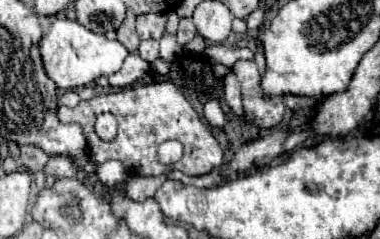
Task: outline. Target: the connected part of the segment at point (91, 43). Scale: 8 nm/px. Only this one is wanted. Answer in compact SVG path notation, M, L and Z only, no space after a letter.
M57 19L47 31L47 35L43 35L43 39L39 41L39 51L43 57L45 73L57 83L59 89L91 85L101 75L111 75L119 71L123 59L129 55L129 51L117 39L109 41L105 35L93 33L81 23L71 19Z

